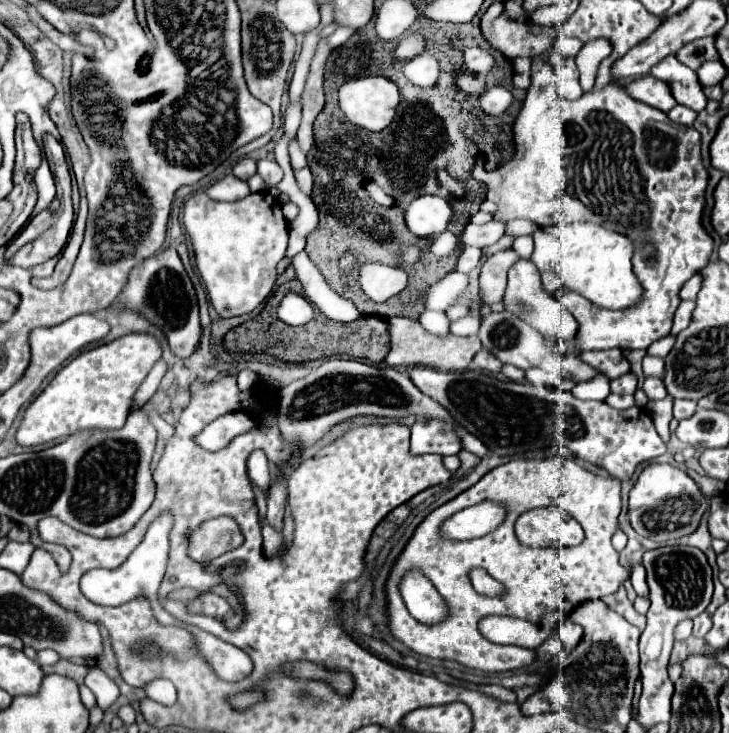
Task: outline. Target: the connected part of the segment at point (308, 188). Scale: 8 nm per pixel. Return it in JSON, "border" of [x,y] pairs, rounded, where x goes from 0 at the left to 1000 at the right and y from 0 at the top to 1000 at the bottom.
{"border":[[[414,228],[414,231],[403,231],[403,241],[409,247],[409,252],[414,255],[414,261],[425,269],[428,266],[428,236],[422,228]]]}

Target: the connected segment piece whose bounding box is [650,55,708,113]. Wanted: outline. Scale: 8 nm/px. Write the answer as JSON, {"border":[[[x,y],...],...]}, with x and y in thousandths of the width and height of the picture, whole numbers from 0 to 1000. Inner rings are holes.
{"border":[[[925,75],[914,78],[908,86],[897,89],[892,97],[900,108],[908,108],[919,116],[925,135],[938,143],[947,146],[949,151],[960,154],[966,151],[971,135],[963,124],[963,116],[955,105],[955,100],[949,94],[944,94],[941,89],[936,89]]]}

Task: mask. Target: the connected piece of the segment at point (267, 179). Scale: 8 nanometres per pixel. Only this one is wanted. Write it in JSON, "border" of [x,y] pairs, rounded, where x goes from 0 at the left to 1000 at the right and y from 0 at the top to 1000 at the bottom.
{"border":[[[368,217],[354,220],[354,236],[357,236],[357,241],[362,244],[362,250],[365,250],[368,258],[379,255],[379,252],[387,247],[387,241],[390,241],[387,228],[384,228],[379,220],[368,220]]]}

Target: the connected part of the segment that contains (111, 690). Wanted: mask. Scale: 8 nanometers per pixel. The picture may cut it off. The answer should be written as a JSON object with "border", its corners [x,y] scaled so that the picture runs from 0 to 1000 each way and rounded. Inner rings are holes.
{"border":[[[126,910],[123,918],[118,921],[118,937],[132,948],[134,965],[140,970],[145,970],[165,948],[159,932],[154,926],[148,926],[148,921],[143,915],[137,915],[134,910]]]}

